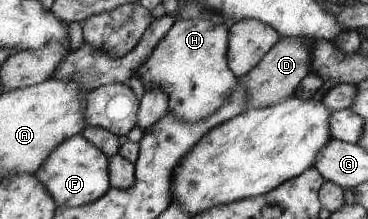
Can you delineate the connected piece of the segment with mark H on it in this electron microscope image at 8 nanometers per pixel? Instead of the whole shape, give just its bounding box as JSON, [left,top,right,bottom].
[135,18,237,122]

